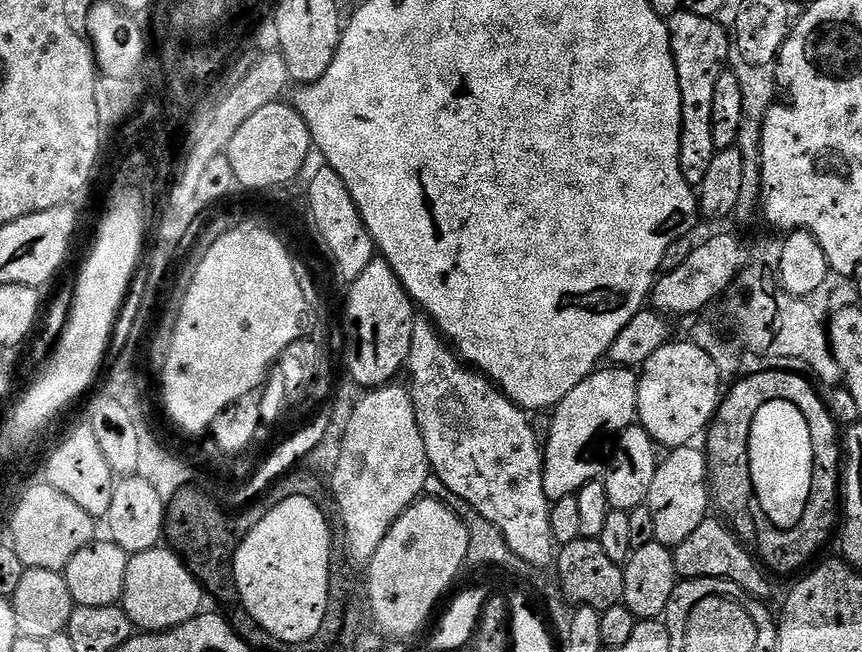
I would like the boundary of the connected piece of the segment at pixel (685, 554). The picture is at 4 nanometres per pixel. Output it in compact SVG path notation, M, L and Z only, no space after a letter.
M715 519L704 520L702 526L698 526L698 530L694 530L694 534L690 534L690 538L686 538L686 542L682 542L675 548L677 577L686 580L726 578L738 585L741 593L757 598L767 597L768 580L760 573L761 565L754 559L753 553L739 542L719 519L716 519L717 521Z

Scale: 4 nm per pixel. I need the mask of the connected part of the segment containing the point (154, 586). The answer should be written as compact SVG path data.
M167 546L137 552L126 566L122 607L137 629L164 632L201 615L206 593L179 556Z

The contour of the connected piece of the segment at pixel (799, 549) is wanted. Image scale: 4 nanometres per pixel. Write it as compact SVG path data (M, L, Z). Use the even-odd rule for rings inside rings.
M806 420L805 428L810 433L810 444L813 447L811 463L810 495L802 517L792 528L776 528L770 518L764 517L764 524L756 529L756 552L763 565L776 574L799 573L818 550L833 537L840 518L840 487L842 484L842 446L840 436L816 436L816 424ZM764 532L768 532L768 544L764 544Z

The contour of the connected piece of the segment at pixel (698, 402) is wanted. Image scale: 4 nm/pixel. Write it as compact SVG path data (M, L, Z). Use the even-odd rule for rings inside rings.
M694 342L688 344L663 344L650 354L638 375L639 427L646 429L657 445L665 449L683 448L691 445L696 435L703 433L711 423L722 401L722 377L714 358L706 354Z

